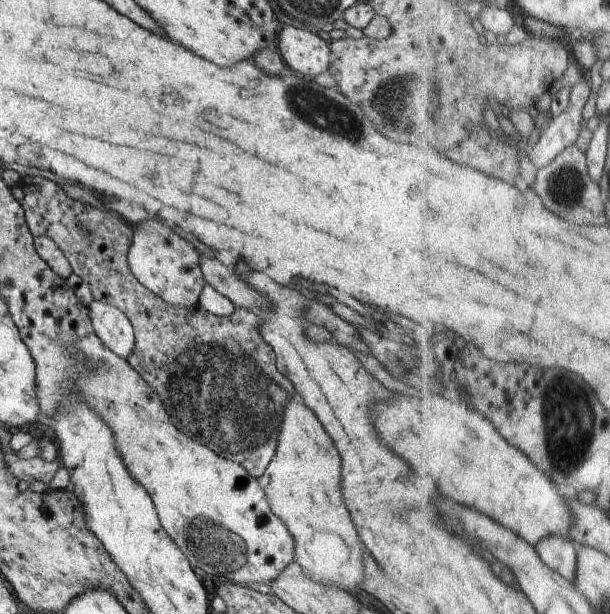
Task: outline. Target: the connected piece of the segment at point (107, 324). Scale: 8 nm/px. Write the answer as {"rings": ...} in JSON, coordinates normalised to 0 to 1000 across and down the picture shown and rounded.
{"rings":[[[157,489],[144,500],[156,547],[179,573],[211,583],[221,567],[223,550],[211,520],[185,497]]]}

